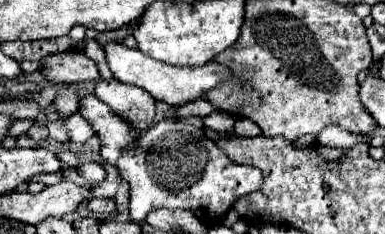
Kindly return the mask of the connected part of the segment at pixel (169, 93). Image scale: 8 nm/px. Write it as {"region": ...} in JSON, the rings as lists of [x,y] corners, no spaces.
{"region":[[[118,41],[106,43],[104,53],[106,53],[106,61],[118,81],[128,83],[128,85],[136,85],[136,87],[148,91],[154,99],[162,99],[172,107],[200,99],[208,89],[220,85],[222,81],[226,81],[230,77],[228,69],[224,69],[224,65],[220,65],[216,61],[210,61],[208,65],[200,65],[200,67],[166,65],[162,61],[154,61],[152,57],[144,55],[140,49],[130,49]]]}

